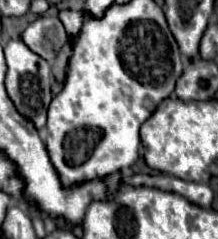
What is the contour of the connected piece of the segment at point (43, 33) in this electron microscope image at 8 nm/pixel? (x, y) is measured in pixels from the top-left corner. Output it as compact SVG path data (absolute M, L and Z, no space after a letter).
M39 16L21 34L23 42L47 62L53 62L63 44L67 42L65 28L57 16Z

